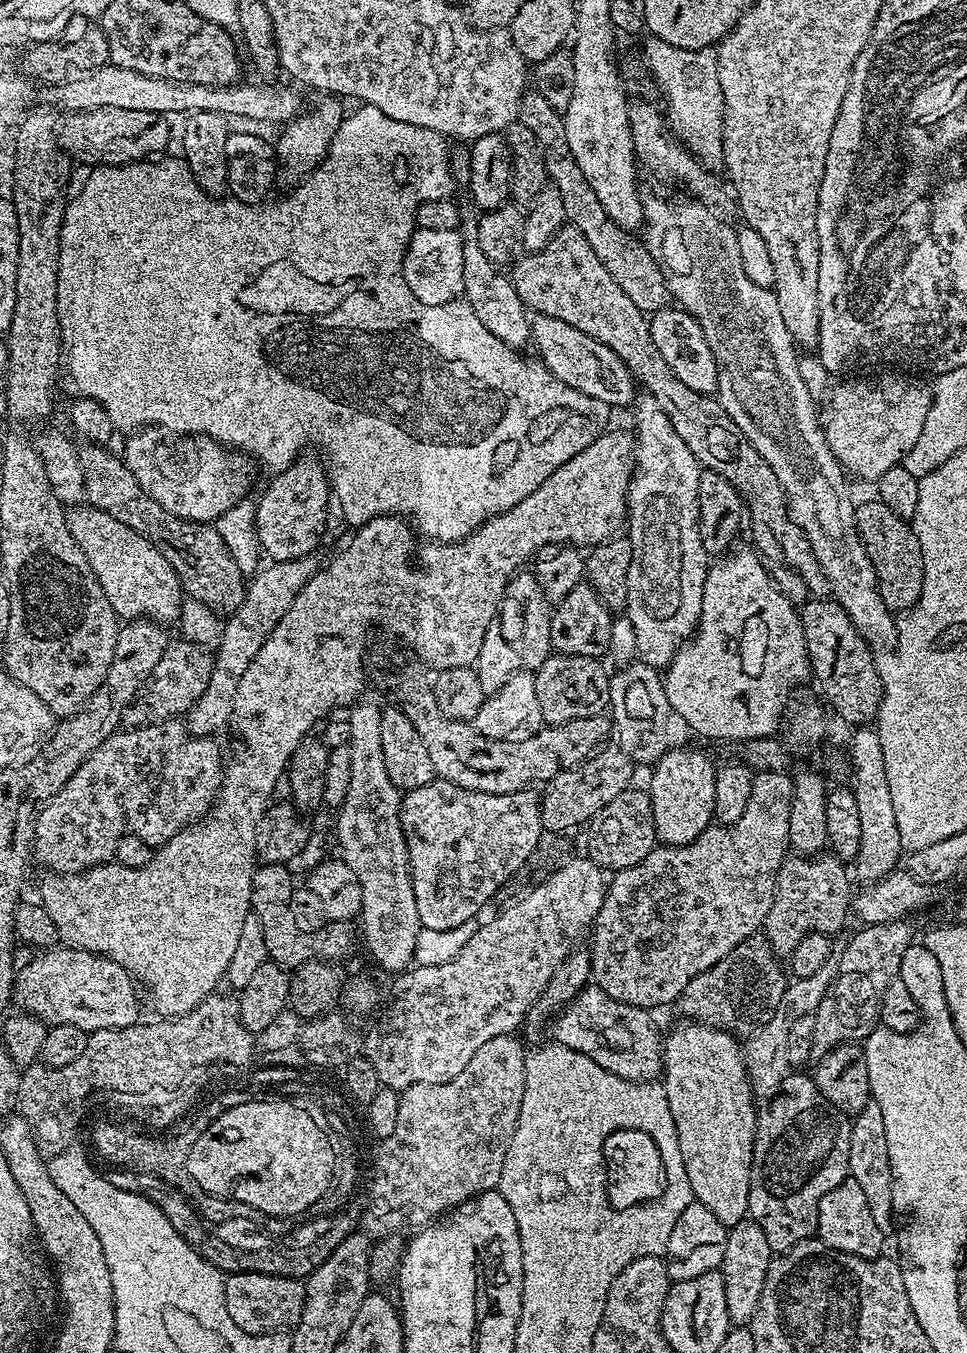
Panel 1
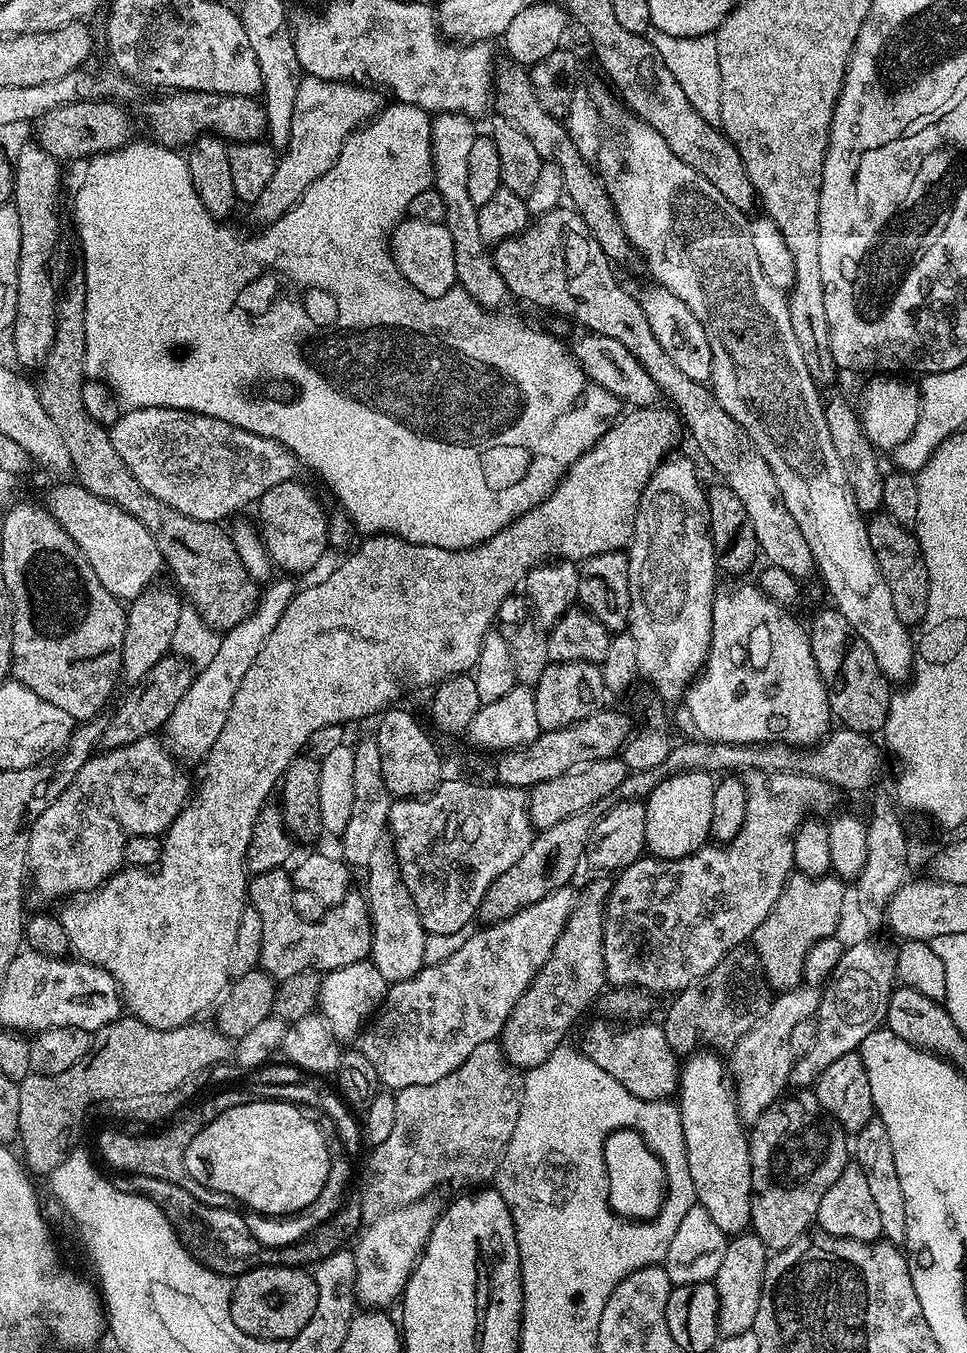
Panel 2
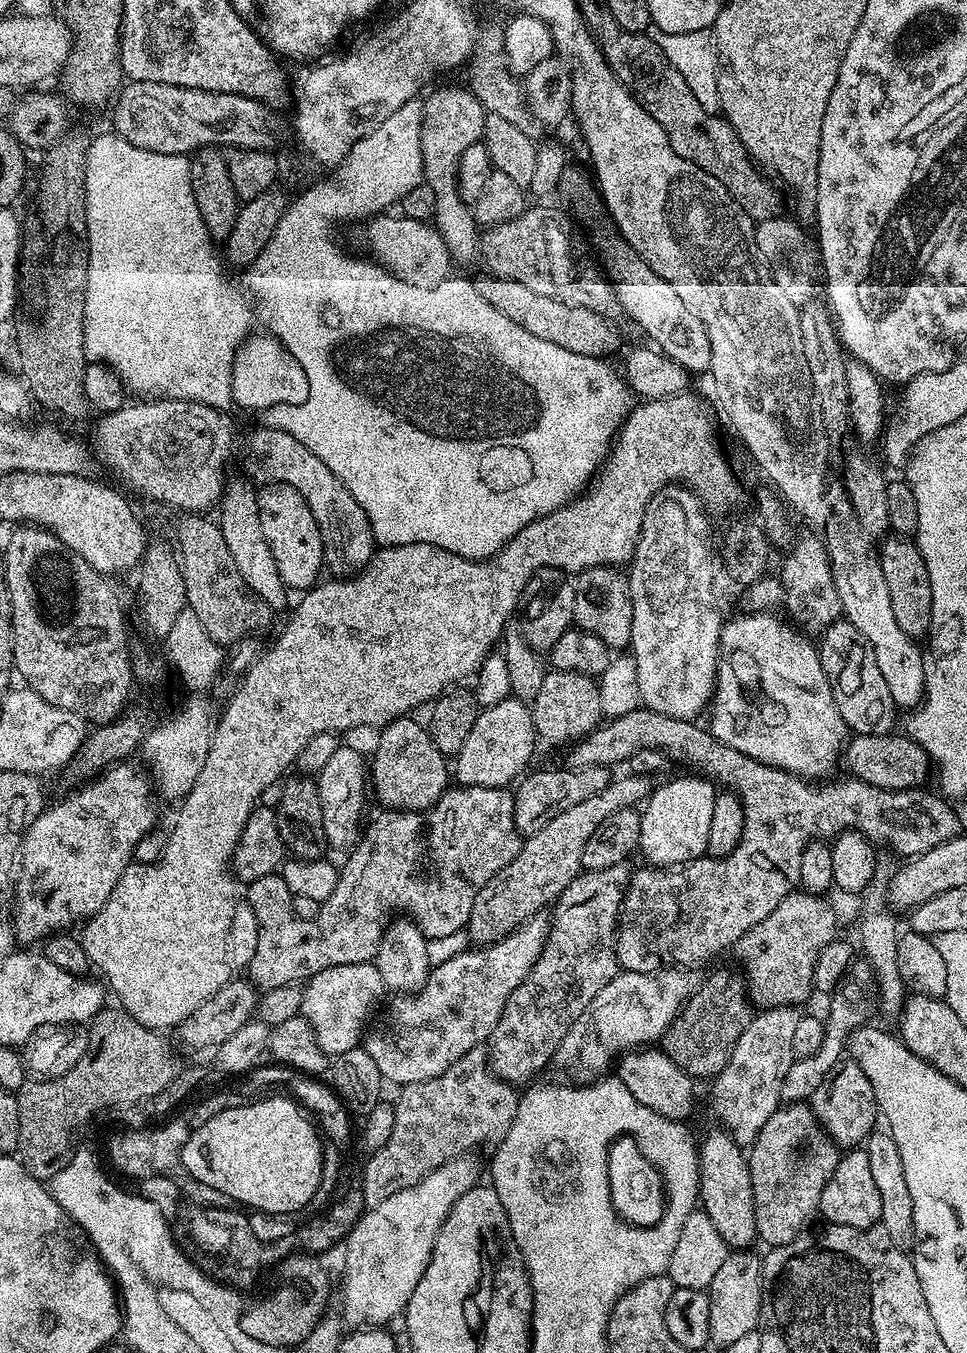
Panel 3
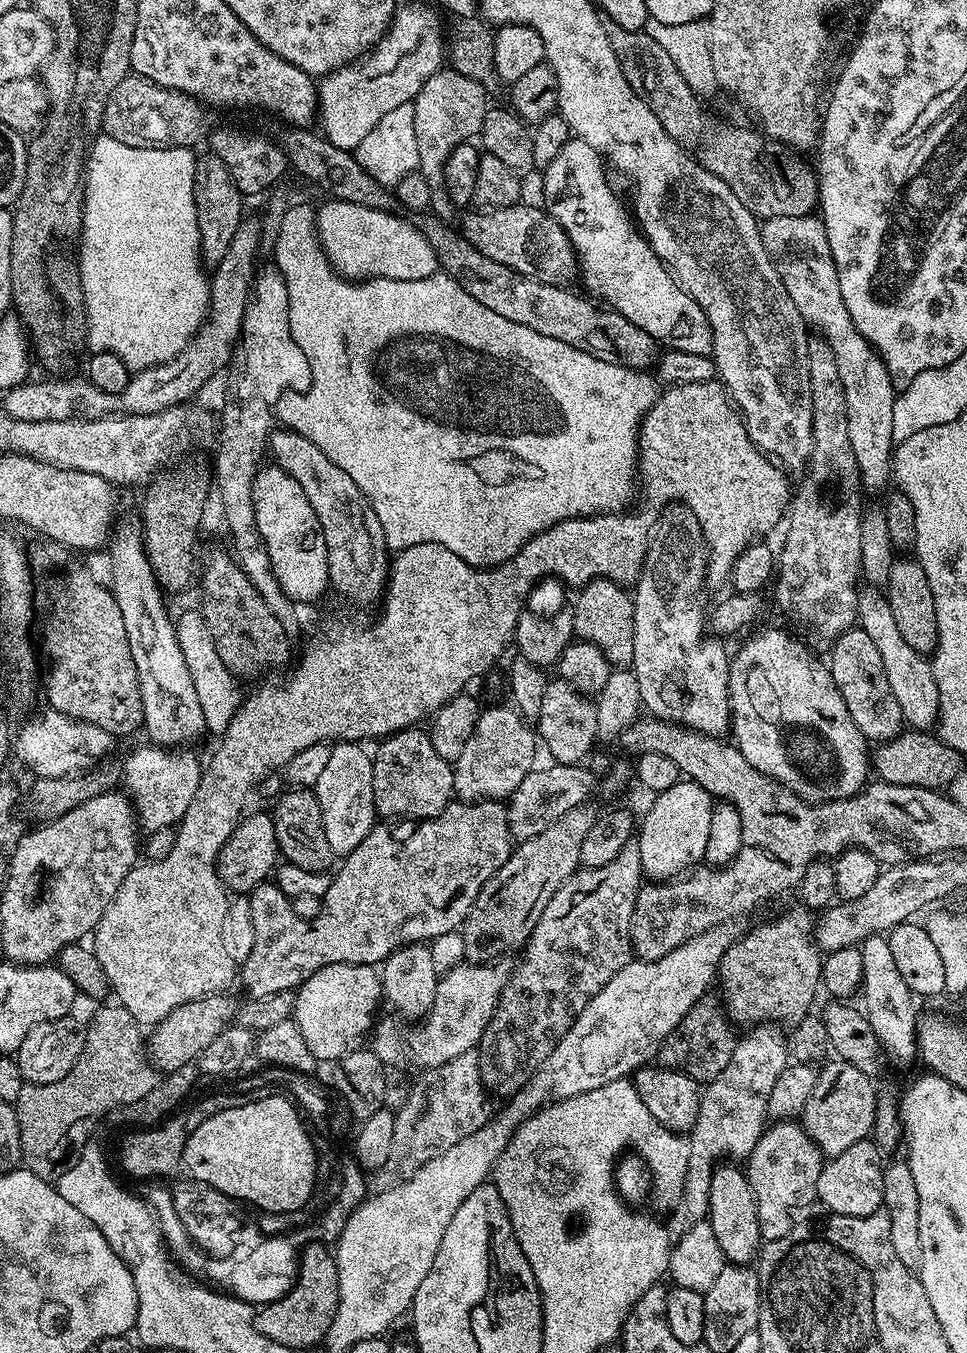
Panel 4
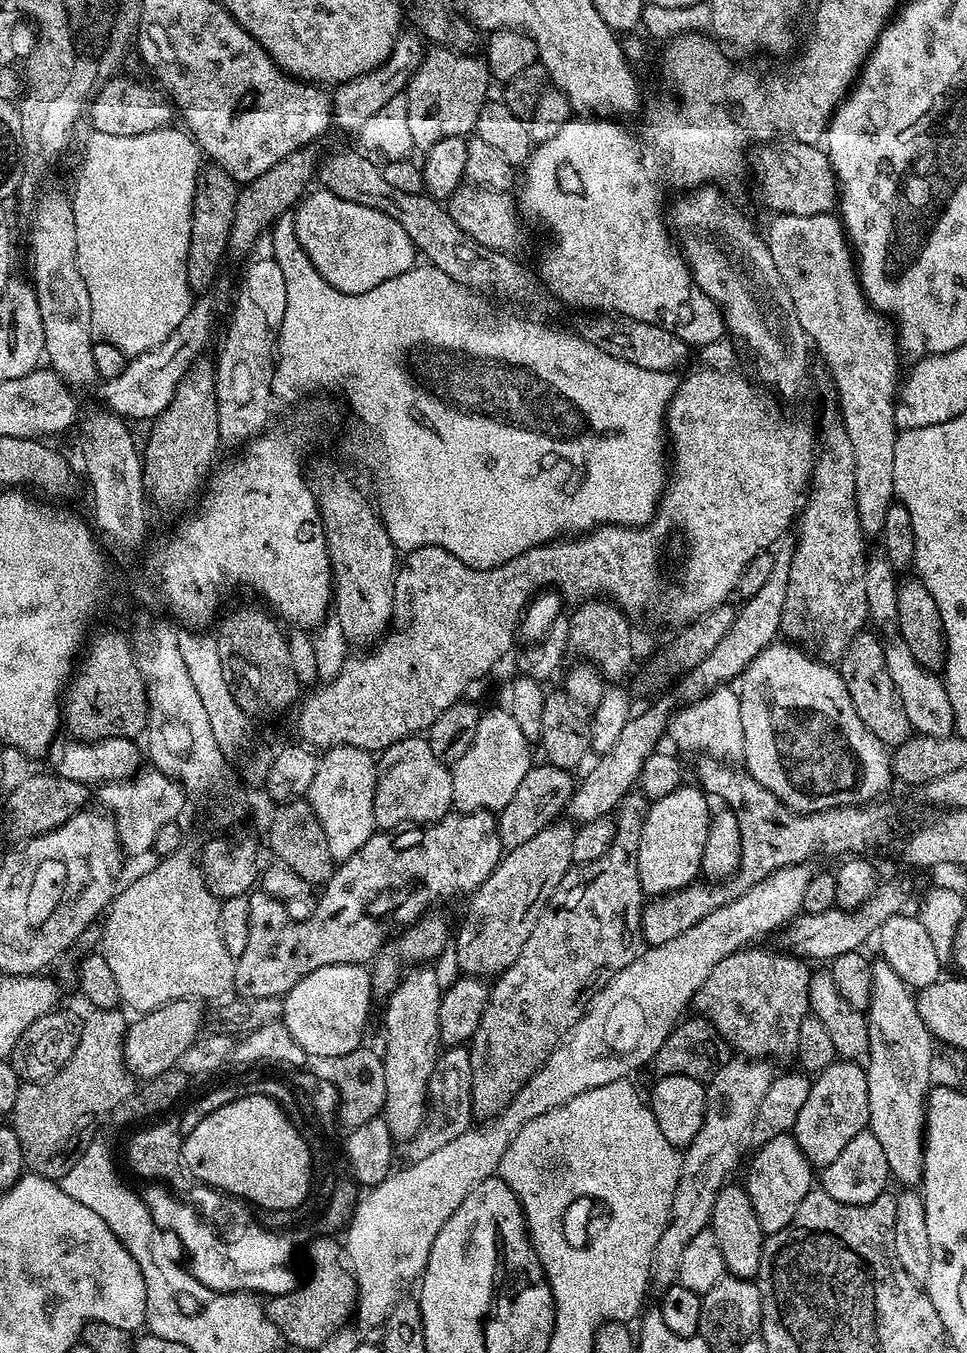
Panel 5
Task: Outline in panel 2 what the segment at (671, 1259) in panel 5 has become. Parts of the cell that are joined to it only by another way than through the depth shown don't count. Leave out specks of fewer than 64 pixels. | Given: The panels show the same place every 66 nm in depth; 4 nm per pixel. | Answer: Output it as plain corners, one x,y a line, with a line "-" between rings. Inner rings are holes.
801,986
781,992
773,999
766,1018
754,1022
746,1034
730,1049
730,1079
734,1085
736,1109
745,1125
751,1126
769,1106
779,1100
789,1087
788,1075
794,1063
790,1046
790,1033
803,1020
812,1020
820,1005
821,989
816,986

